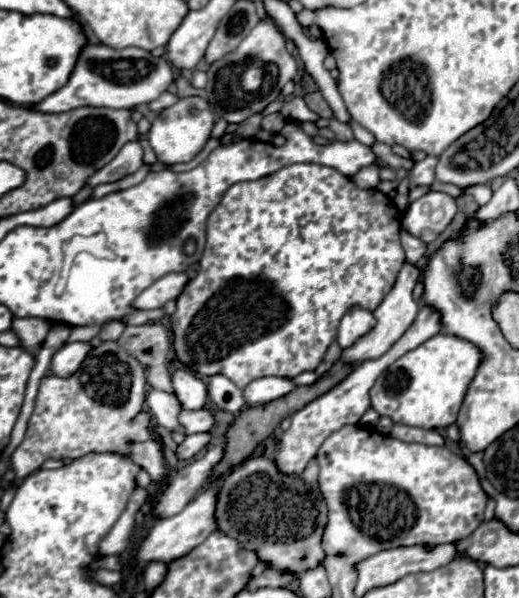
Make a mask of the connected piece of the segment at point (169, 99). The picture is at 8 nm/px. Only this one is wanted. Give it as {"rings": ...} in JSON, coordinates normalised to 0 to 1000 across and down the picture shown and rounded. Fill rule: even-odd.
{"rings":[[[318,154],[318,157],[310,157],[303,167],[287,171],[287,181],[291,181],[291,184],[299,184],[299,187],[310,187],[310,184],[318,184],[318,181],[333,177],[341,167],[345,167],[345,161],[341,161],[341,157],[333,157],[333,154]]]}

